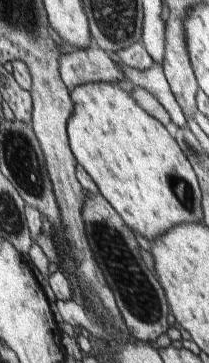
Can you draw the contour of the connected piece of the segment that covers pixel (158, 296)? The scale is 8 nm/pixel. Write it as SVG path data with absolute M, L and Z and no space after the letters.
M103 195L86 198L84 218L89 241L97 261L113 288L121 308L126 327L135 338L154 344L163 333L169 331L170 303L156 273L143 261L137 237L133 229L121 217L116 207Z

